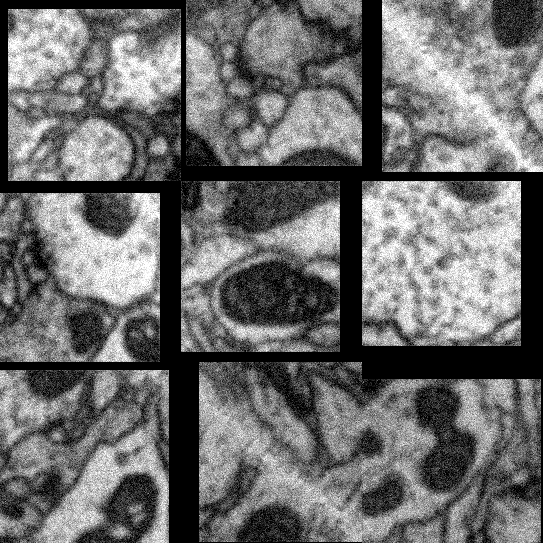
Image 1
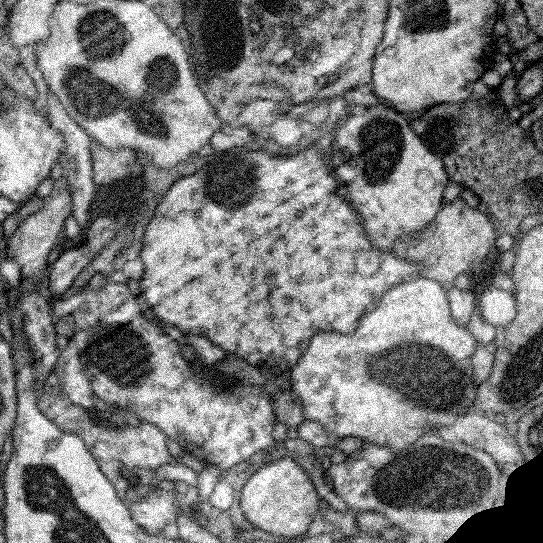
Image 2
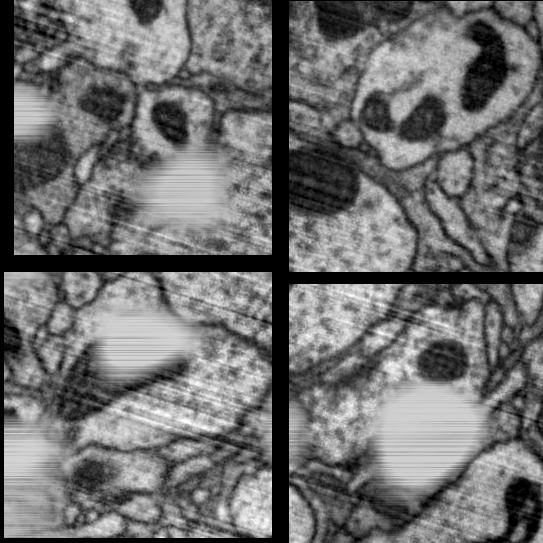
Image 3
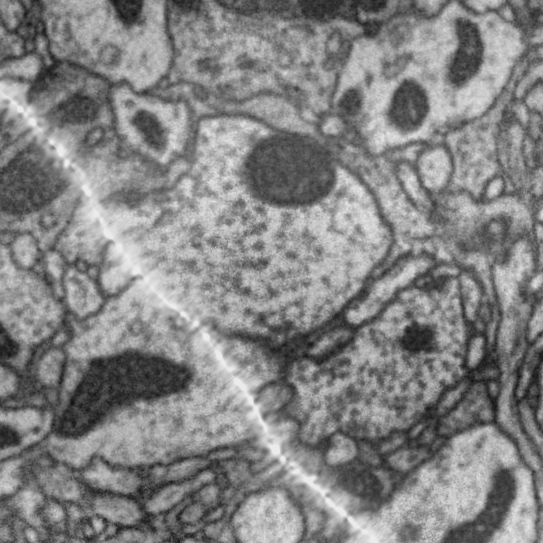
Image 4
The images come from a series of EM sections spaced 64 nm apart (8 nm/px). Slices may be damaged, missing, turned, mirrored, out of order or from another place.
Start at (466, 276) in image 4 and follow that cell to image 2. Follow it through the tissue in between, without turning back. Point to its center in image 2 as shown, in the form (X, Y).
(70, 372)

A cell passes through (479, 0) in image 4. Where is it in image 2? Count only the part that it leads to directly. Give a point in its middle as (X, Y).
(27, 24)

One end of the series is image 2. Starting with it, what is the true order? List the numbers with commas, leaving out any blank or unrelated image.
2, 1, 3, 4

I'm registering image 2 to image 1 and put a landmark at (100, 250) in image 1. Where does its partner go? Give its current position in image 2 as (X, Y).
(428, 52)

